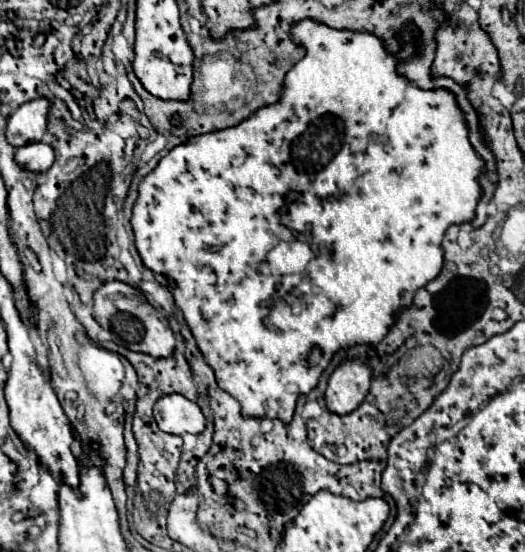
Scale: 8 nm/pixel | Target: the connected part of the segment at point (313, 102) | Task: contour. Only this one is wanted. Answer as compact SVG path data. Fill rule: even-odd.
M312 20L298 22L296 26L292 26L292 38L296 38L296 42L300 42L306 48L306 56L288 72L282 100L276 102L276 106L266 106L264 110L258 110L256 114L252 114L252 118L248 118L248 122L240 122L240 126L202 134L182 146L172 148L168 156L162 158L158 166L140 182L140 196L132 208L136 250L146 268L150 268L160 276L166 276L176 306L182 310L208 366L212 366L218 386L240 402L244 416L250 418L266 416L266 418L278 418L282 422L290 422L294 414L296 398L300 394L308 394L318 384L318 378L322 370L328 366L332 354L338 348L354 346L360 342L368 342L368 344L380 342L380 338L384 338L384 334L388 332L388 326L392 326L392 314L398 314L400 310L408 308L412 304L414 292L440 274L442 270L440 242L446 228L450 224L462 224L474 218L474 210L480 198L480 186L476 178L484 170L484 162L468 142L468 128L460 108L456 106L456 98L452 98L452 92L448 90L434 90L434 92L420 90L418 86L414 86L412 82L408 82L396 72L396 64L408 58L410 54L414 54L414 44L410 42L410 38L416 34L418 30L414 26L406 26L402 34L404 38L402 50L398 54L388 54L380 38L376 38L374 34L332 30ZM286 228L292 234L296 232L294 236L298 240L306 240L314 252L314 258L310 260L308 268L296 278L272 276L264 260L266 250L274 246L276 238L282 236ZM214 246L220 246L220 250L212 252ZM290 298L296 298L300 302L298 314L292 312ZM266 316L274 326L266 326Z

